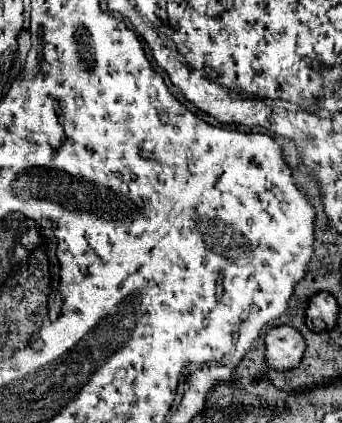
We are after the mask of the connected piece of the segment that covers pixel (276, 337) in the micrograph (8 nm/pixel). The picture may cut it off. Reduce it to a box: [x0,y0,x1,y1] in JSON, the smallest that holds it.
[265,326,305,370]

